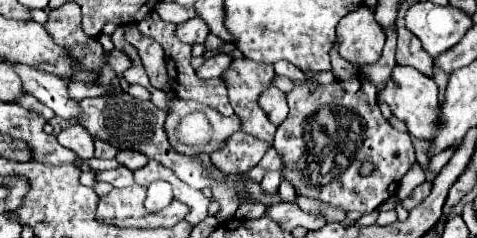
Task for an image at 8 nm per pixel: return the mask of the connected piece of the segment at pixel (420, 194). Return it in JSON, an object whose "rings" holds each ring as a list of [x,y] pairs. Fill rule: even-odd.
{"rings":[[[424,181],[422,185],[418,185],[414,191],[412,191],[412,195],[408,197],[408,199],[404,199],[402,201],[402,205],[404,205],[404,209],[412,209],[412,207],[416,207],[416,205],[420,205],[428,195],[430,195],[430,191],[432,191],[432,183],[428,183],[428,181]]]}

